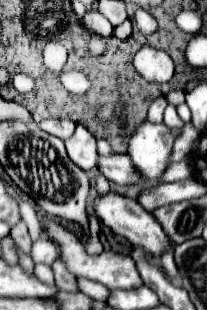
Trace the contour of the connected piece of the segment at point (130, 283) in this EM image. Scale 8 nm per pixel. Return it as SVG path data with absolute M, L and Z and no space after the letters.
M42 216L40 220L46 224L46 234L50 234L50 242L58 246L60 260L64 260L64 266L68 266L68 272L72 272L76 278L88 278L88 280L100 282L100 284L104 284L110 290L116 290L116 288L132 290L132 288L138 288L142 284L136 265L129 256L114 253L112 250L106 250L102 254L92 256L92 254L88 254L84 250L82 240L72 230L68 230L66 226L62 226L62 224L52 220L52 232L50 232L50 220L46 216Z

